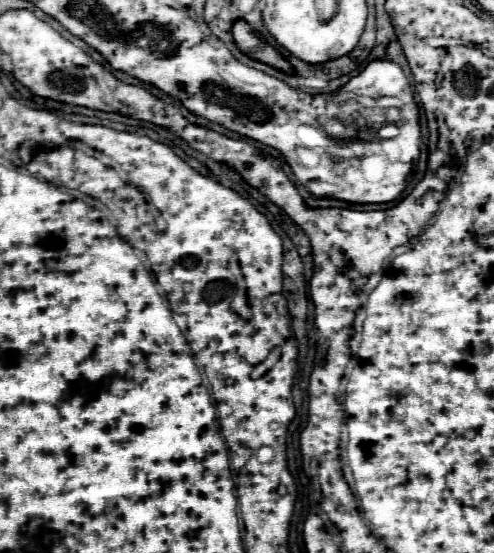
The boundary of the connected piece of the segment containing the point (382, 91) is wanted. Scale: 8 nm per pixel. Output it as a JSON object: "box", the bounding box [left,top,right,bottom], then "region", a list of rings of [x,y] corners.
{"box":[342,60,416,106],"region":[[[372,60],[358,76],[354,76],[346,86],[342,86],[342,92],[372,98],[398,96],[404,100],[404,106],[416,106],[404,70],[396,62],[388,60]]]}

